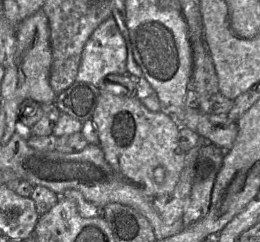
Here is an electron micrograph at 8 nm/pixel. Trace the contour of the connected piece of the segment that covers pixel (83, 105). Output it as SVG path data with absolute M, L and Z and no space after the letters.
M75 81L56 96L54 103L62 113L85 122L92 119L100 90L86 82Z

